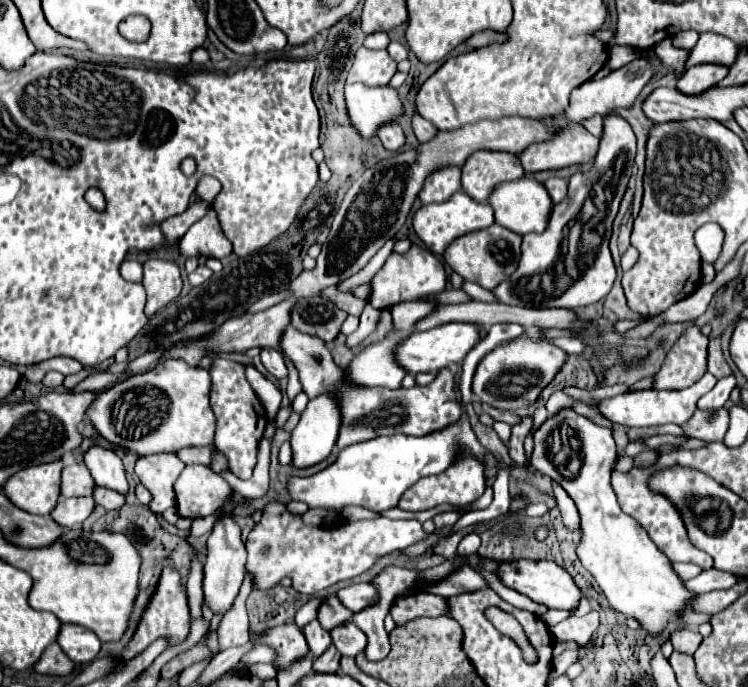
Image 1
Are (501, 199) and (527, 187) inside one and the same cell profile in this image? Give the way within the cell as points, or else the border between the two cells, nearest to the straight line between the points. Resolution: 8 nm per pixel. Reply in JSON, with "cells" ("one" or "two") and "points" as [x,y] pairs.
{"cells":"one","points":[[514,189]]}

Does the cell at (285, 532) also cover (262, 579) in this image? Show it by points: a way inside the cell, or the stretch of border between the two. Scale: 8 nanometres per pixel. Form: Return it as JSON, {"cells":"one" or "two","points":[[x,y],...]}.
{"cells":"one","points":[[276,555]]}

